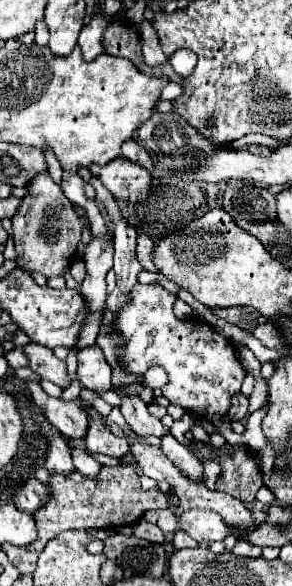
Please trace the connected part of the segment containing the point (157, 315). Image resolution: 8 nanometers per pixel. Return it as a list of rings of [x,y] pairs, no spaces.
[[[136,284],[130,302],[120,310],[116,330],[126,338],[124,362],[130,374],[142,376],[148,366],[162,366],[168,372],[168,384],[162,394],[170,404],[182,406],[202,418],[214,414],[226,414],[230,408],[230,396],[240,392],[244,380],[244,366],[236,358],[236,348],[218,334],[210,324],[198,318],[178,320],[172,314],[172,300],[176,296],[158,284]]]

